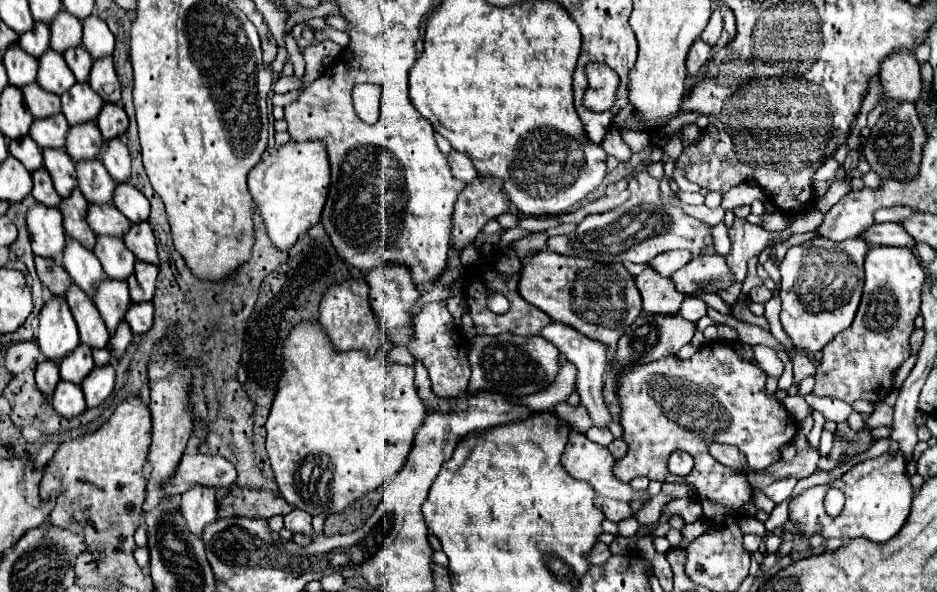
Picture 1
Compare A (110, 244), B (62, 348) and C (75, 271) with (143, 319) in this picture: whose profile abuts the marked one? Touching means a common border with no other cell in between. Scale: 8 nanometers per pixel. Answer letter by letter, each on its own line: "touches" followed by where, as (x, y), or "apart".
A: apart
B: apart
C: apart

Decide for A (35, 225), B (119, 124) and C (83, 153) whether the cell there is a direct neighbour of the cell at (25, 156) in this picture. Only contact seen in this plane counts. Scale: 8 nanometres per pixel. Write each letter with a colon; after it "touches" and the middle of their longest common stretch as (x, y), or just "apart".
A: apart
B: apart
C: apart

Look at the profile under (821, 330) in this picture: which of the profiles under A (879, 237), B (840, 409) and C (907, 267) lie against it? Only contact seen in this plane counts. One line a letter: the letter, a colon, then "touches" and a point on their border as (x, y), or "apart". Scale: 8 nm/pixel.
A: touches (866, 241)
B: apart
C: touches (858, 303)

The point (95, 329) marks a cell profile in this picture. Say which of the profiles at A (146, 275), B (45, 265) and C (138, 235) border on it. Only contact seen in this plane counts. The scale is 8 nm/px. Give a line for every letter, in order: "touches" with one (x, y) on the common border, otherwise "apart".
A: apart
B: touches (67, 290)
C: apart

